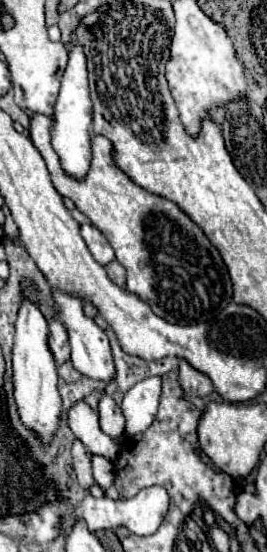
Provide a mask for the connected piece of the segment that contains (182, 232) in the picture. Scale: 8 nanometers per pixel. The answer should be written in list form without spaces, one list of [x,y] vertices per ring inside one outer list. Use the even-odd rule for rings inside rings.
[[[33,114],[29,134],[47,162],[55,190],[71,198],[107,236],[115,258],[127,270],[127,292],[143,298],[163,320],[179,326],[207,322],[231,302],[231,278],[219,250],[175,202],[151,194],[127,178],[113,162],[107,138],[101,134],[91,136],[91,170],[83,178],[67,178],[55,150],[51,150],[51,116]]]

